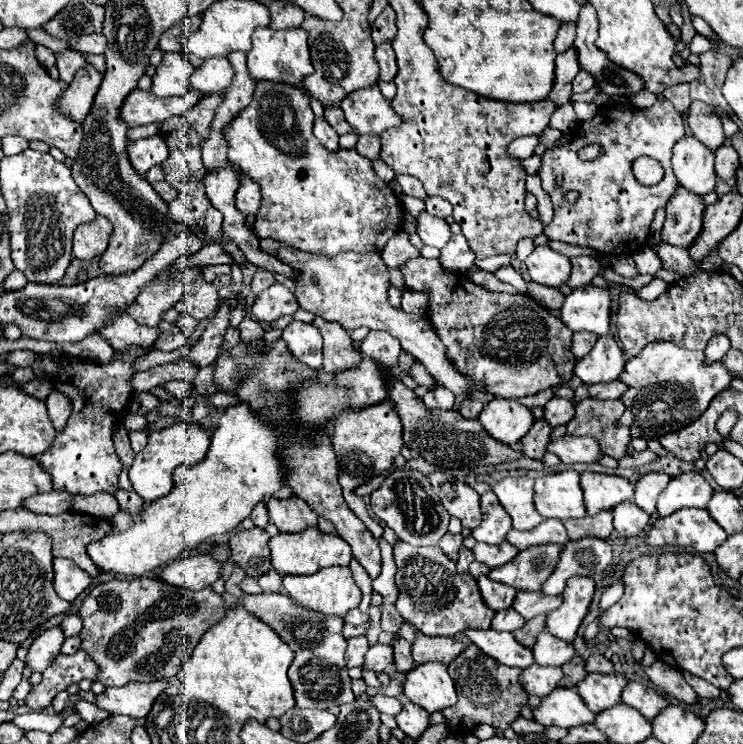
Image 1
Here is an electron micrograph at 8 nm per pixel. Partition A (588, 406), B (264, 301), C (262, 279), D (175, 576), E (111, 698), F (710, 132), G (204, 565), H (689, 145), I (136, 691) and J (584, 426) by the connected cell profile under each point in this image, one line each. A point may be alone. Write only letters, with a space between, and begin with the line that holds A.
A J
B
C
D G
E I
F
H

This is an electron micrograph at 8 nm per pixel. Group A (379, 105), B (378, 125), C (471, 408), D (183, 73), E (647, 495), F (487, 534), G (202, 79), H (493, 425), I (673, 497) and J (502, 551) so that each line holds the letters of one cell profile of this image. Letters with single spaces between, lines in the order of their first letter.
A B
C
D
E
F
G
H
I
J

